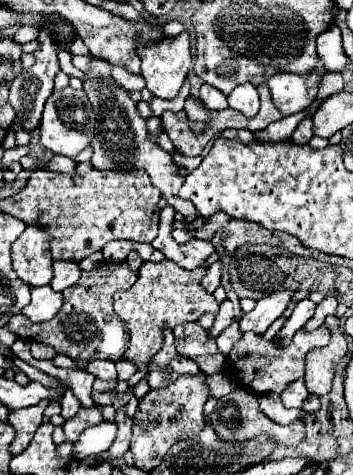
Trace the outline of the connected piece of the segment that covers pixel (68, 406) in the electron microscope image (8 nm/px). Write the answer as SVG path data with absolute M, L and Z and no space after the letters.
M67 391L67 393L63 395L63 399L61 399L61 417L63 417L63 419L71 419L79 409L81 409L79 399L77 399L71 391Z

